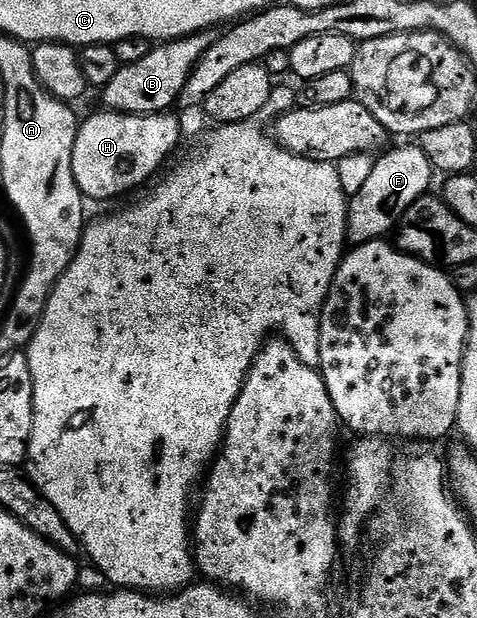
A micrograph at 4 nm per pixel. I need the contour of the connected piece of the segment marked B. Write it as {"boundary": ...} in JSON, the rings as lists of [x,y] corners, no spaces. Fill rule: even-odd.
{"boundary":[[[215,30],[199,31],[190,37],[171,39],[168,43],[153,46],[153,51],[146,52],[133,63],[125,62],[118,73],[114,73],[114,81],[102,88],[103,106],[127,115],[159,115],[172,109],[172,106],[175,108],[182,89],[186,89],[186,81],[190,81],[190,73],[217,37]]]}

